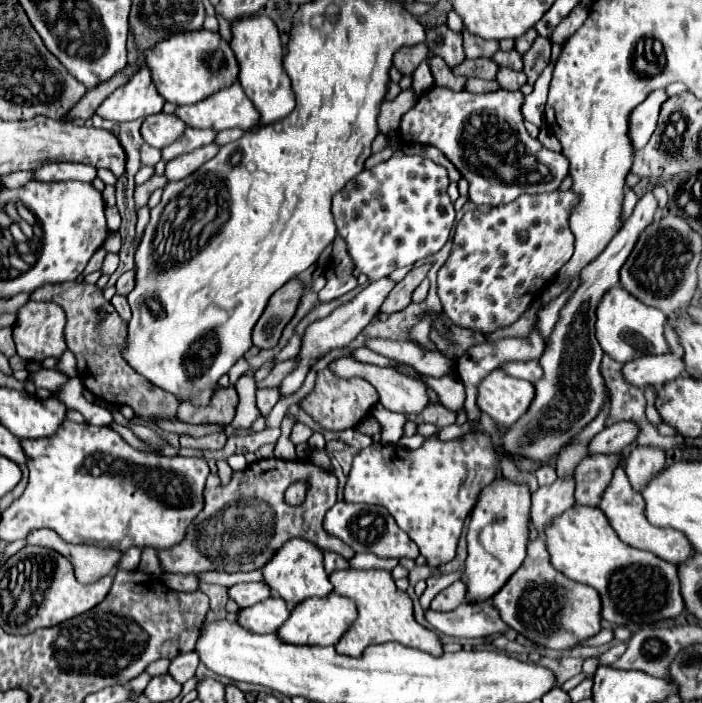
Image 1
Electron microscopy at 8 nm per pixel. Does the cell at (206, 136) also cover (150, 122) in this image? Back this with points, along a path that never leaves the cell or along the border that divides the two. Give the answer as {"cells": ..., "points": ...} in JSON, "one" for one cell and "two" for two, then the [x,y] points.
{"cells":"two","points":[[162,150],[163,148],[166,148],[167,146],[173,144],[175,140],[178,140],[185,133],[185,130],[188,127]]}

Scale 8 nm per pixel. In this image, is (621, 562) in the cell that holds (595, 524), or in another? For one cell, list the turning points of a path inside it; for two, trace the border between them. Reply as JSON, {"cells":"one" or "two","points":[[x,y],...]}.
{"cells":"one","points":[[603,536]]}

